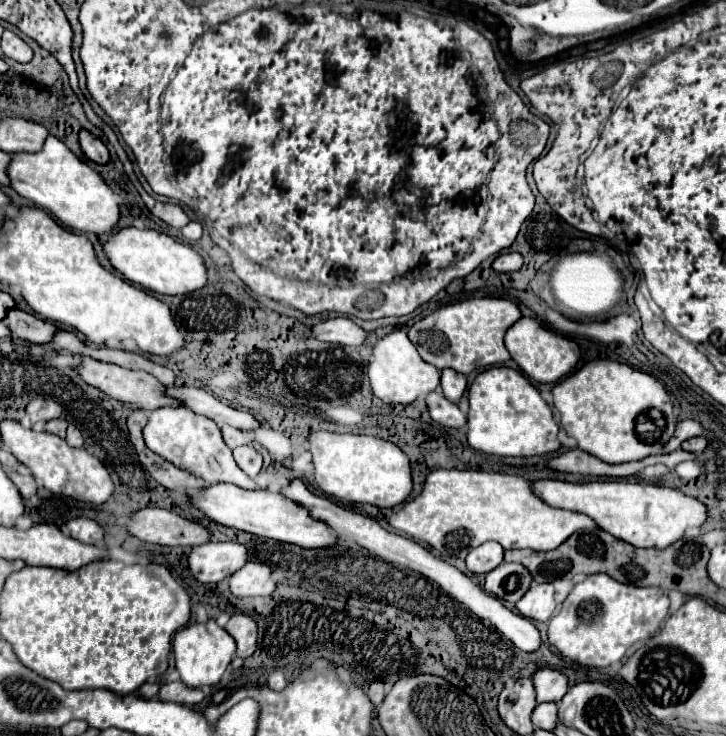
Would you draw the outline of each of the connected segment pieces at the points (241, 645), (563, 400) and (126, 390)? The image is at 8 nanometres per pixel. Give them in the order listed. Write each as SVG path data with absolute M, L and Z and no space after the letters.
M234 615L230 617L230 621L226 623L224 627L236 641L238 649L236 649L236 655L238 657L250 657L254 651L256 651L256 643L258 643L258 627L254 623L252 617L248 615Z
M600 359L586 363L556 383L552 395L560 413L560 427L576 439L578 449L608 463L628 463L656 455L676 429L672 401L662 383L618 361Z
M74 355L80 359L80 363L74 367L76 373L92 387L104 391L108 397L114 397L122 403L132 403L136 405L138 409L144 409L144 411L154 411L158 407L166 407L166 405L178 405L174 399L168 399L164 395L164 385L158 383L152 375L148 375L146 371L132 371L132 369L124 369L124 367L118 367L114 363L104 363L104 361L96 361L96 359L90 359L86 355Z

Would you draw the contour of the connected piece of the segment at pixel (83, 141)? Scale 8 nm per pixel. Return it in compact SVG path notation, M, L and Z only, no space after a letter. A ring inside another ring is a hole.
M82 131L82 133L80 133L80 147L82 147L84 155L86 155L90 161L98 163L98 165L106 165L106 163L110 161L108 149L104 147L104 143L102 143L100 139L92 137L88 131Z

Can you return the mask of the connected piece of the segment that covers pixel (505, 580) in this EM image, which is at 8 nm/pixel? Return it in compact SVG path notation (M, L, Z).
M502 563L486 573L484 591L502 601L516 603L530 589L530 583L532 575L528 575L526 567L522 567L520 563Z

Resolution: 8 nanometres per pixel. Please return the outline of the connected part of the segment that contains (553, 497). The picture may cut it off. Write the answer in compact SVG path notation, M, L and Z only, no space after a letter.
M554 479L532 481L532 493L544 503L556 509L576 511L588 515L598 529L608 531L616 539L628 541L634 547L656 547L664 549L678 541L688 527L700 527L706 521L706 507L676 489L650 485L644 481L586 481L586 483L566 483Z

